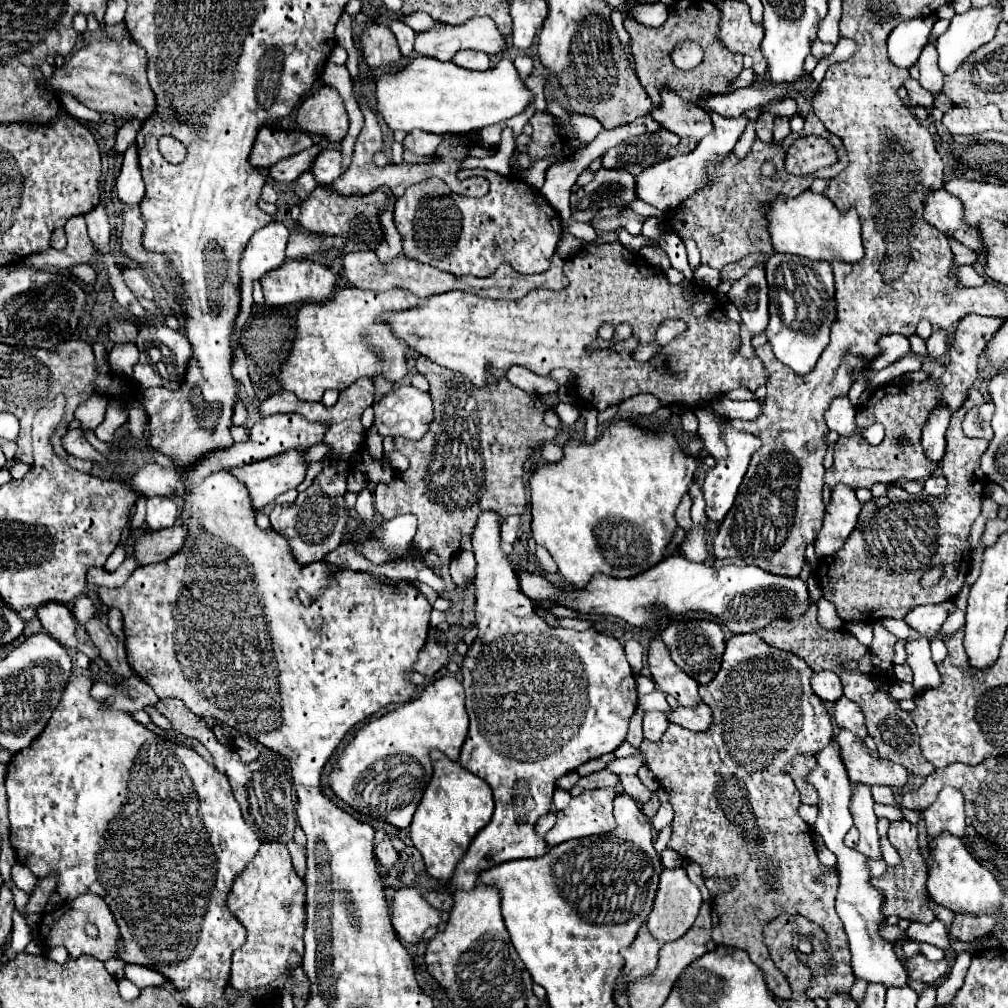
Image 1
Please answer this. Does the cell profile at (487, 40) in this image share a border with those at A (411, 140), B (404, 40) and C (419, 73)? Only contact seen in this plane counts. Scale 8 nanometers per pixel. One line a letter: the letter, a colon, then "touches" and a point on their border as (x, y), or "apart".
A: apart
B: touches (413, 44)
C: touches (433, 57)

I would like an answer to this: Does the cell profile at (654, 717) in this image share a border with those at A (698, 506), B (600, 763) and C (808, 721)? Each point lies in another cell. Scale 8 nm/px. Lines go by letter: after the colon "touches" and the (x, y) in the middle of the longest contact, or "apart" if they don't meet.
A: apart
B: apart
C: touches (660, 737)

